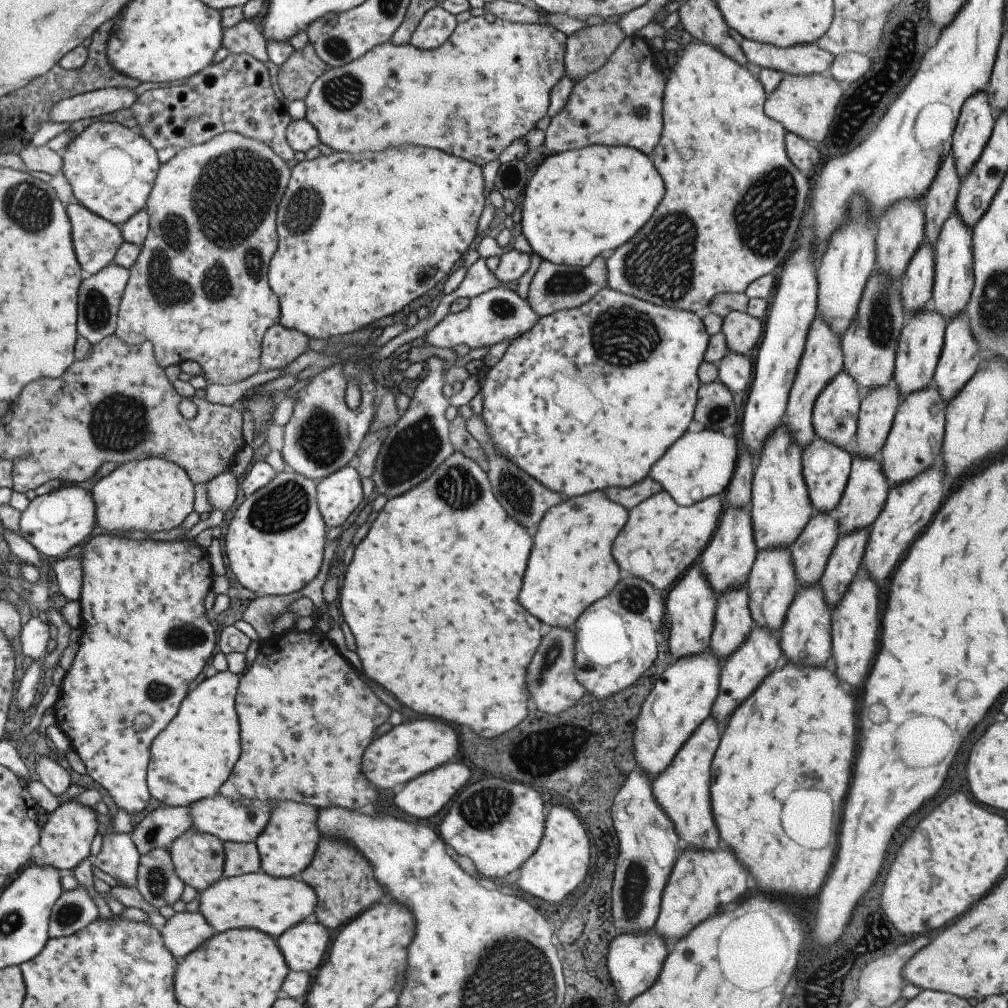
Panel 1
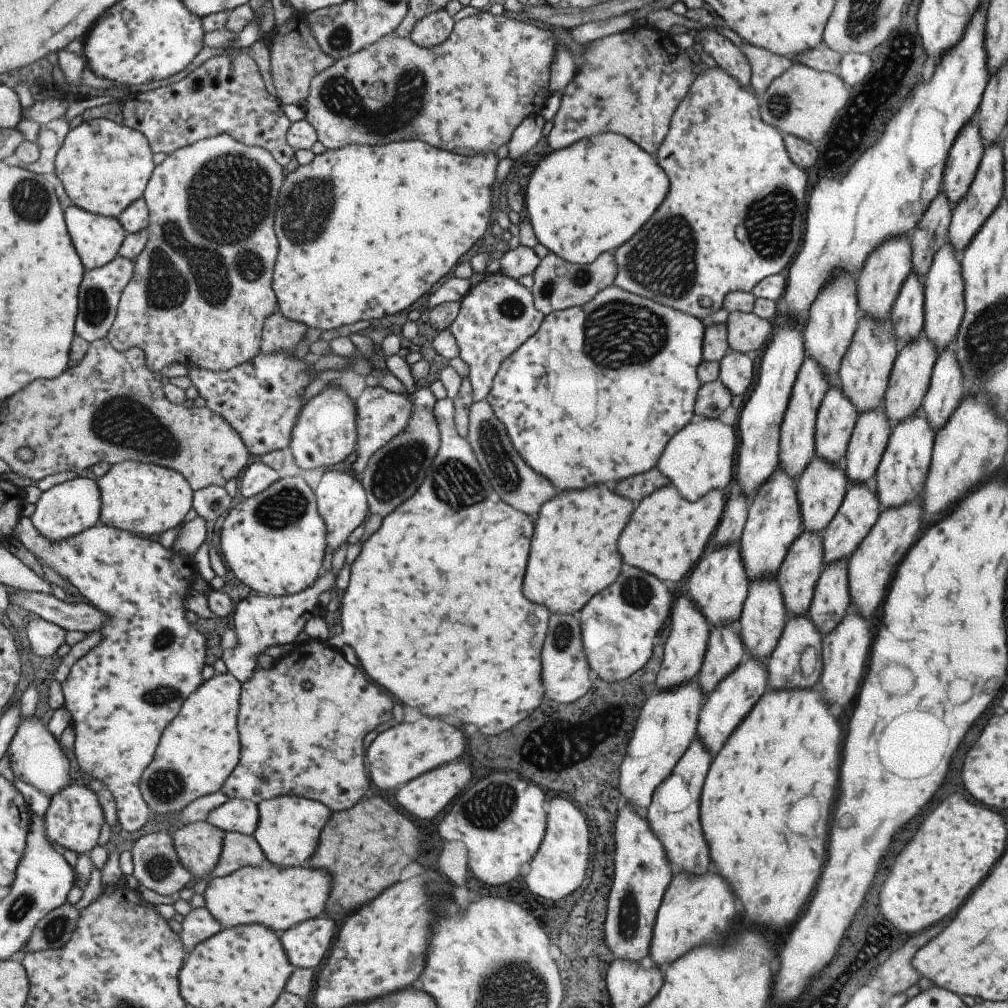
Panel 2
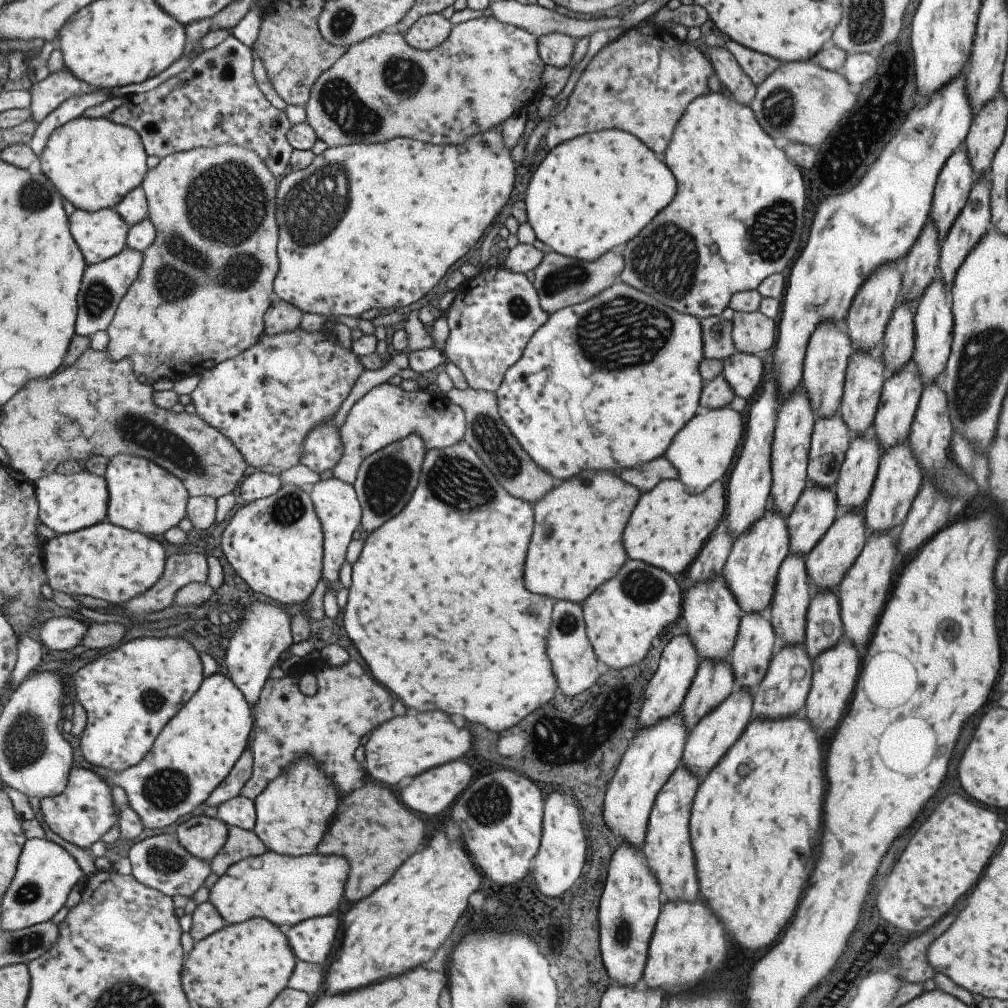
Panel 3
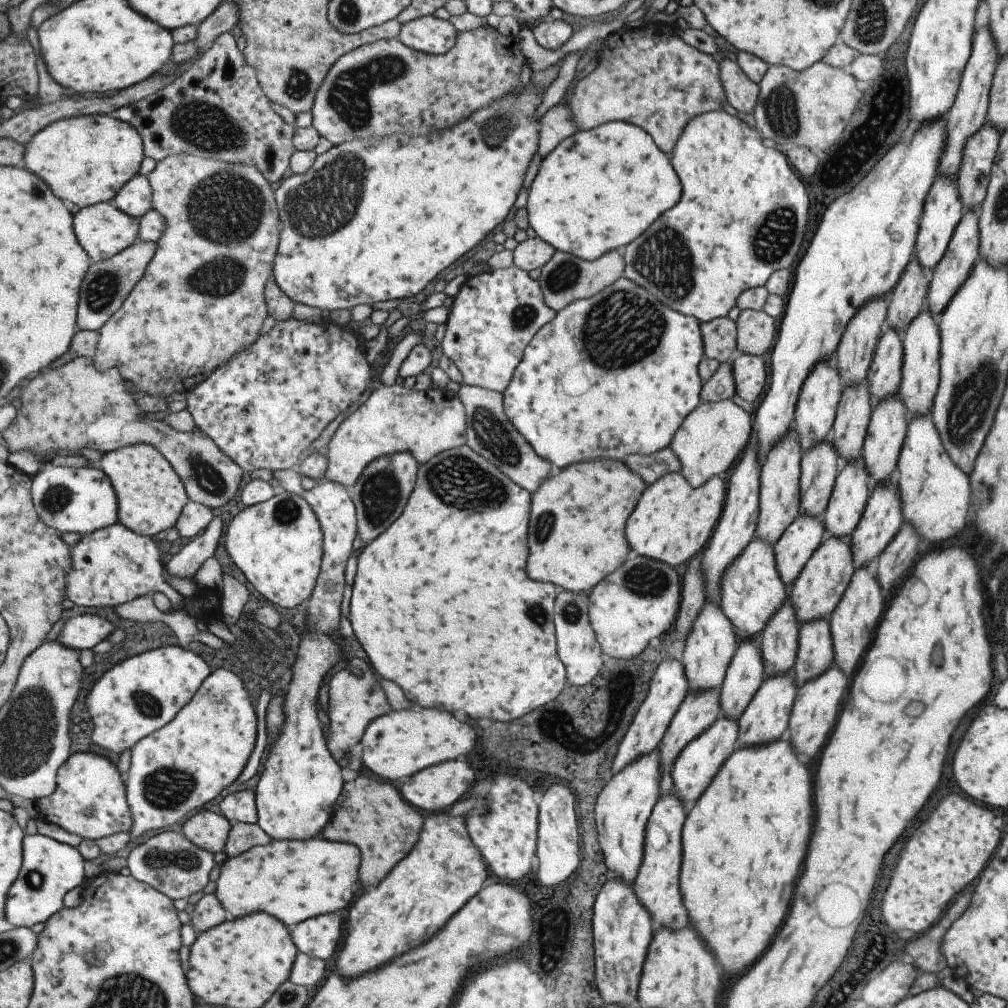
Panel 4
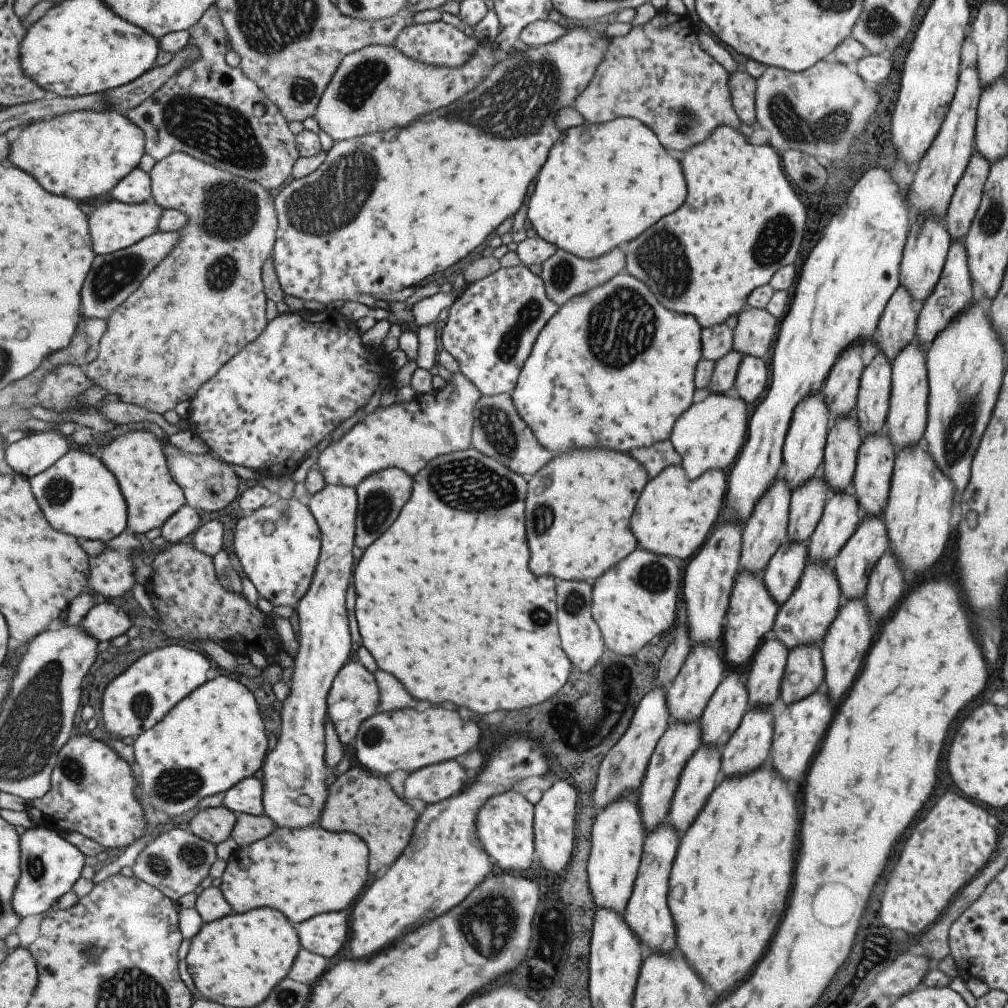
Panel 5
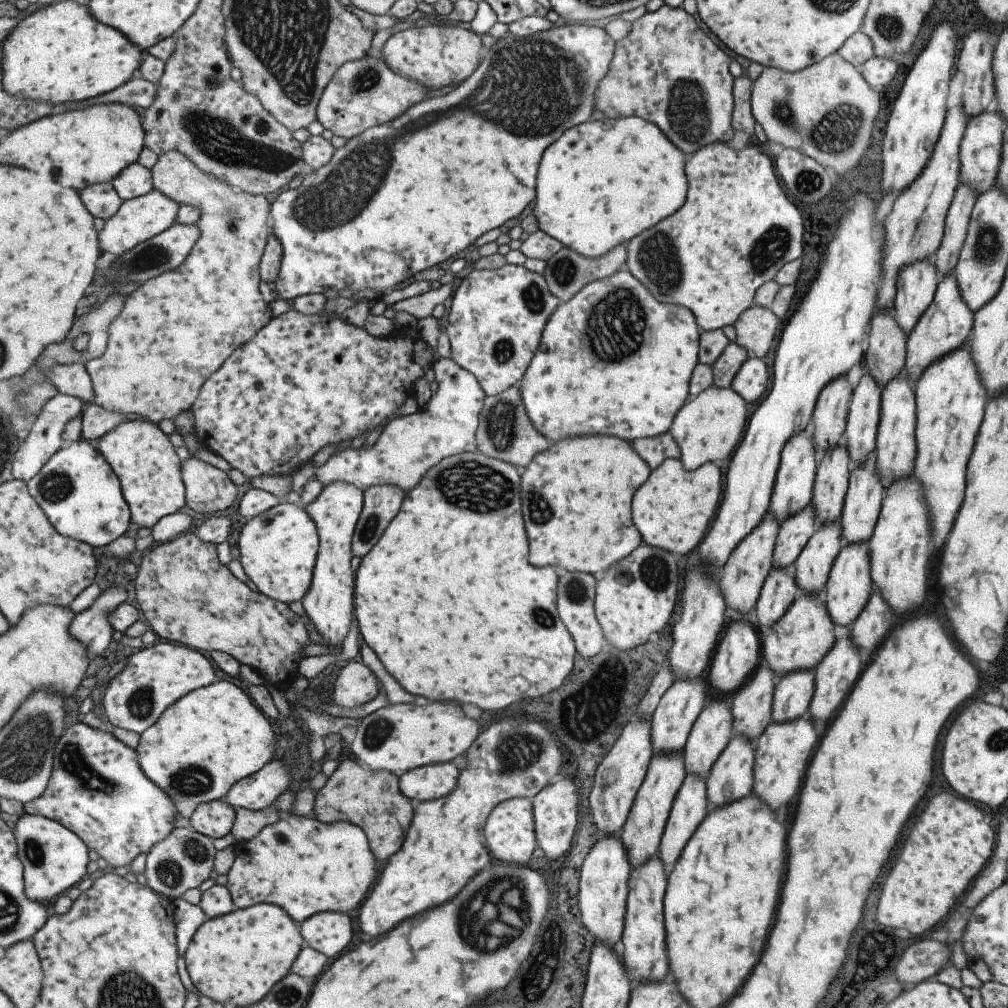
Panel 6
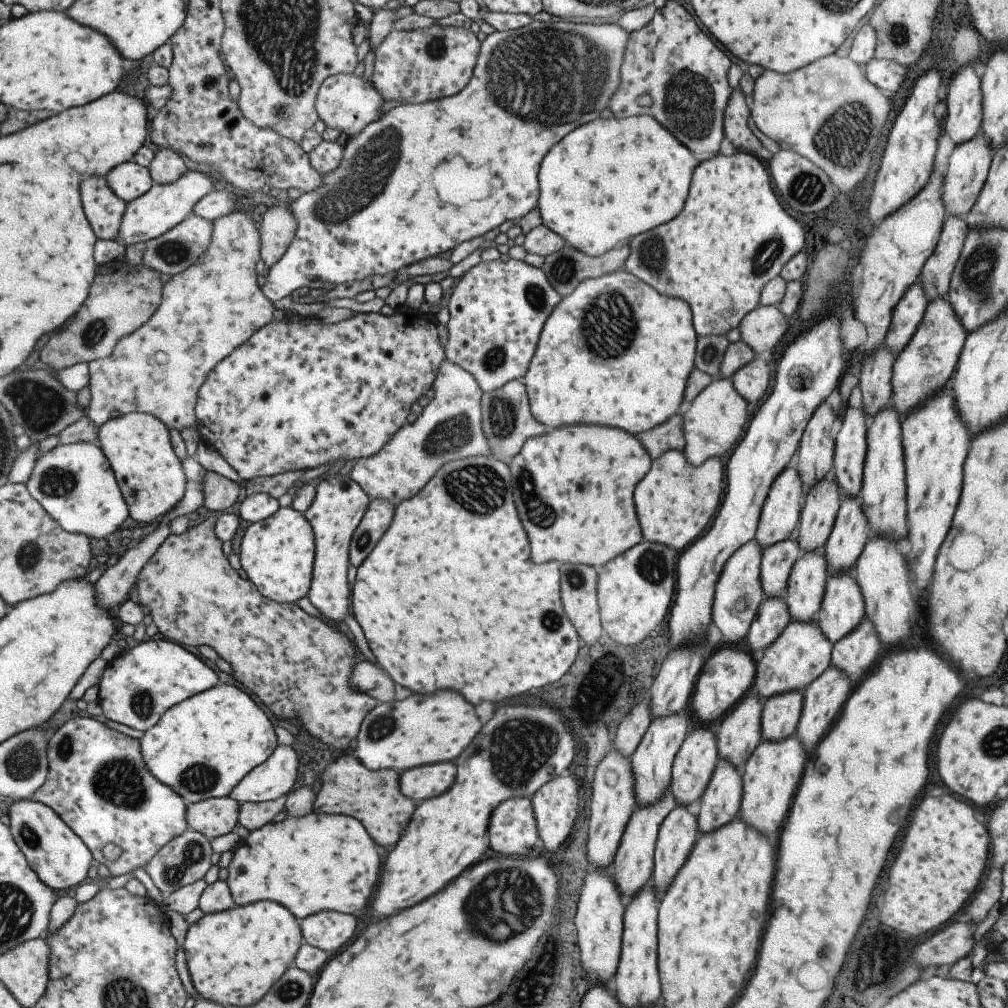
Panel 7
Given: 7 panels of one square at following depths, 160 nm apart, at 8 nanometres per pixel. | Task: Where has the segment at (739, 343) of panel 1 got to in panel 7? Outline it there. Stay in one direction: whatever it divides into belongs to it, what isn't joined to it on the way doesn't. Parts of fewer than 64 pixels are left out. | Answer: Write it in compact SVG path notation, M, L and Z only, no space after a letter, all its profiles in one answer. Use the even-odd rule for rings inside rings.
M757 305L738 324L740 340L756 357L764 357L781 340L787 330L787 319L776 305Z

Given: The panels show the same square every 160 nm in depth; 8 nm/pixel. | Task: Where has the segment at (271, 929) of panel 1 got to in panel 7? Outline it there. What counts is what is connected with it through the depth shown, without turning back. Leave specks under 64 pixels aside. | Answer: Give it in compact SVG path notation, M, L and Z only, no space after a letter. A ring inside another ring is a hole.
M311 811L302 817L287 817L249 831L232 850L231 860L226 866L226 883L235 906L260 900L273 901L283 905L297 920L321 911L355 914L369 902L377 876L380 876L379 865L377 846L356 818Z

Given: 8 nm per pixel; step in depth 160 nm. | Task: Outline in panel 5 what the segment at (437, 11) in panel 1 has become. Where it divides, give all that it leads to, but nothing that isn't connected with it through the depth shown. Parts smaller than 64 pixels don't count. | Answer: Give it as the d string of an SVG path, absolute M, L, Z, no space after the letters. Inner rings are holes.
M435 21L420 25L406 25L397 34L392 46L403 56L434 67L460 67L474 52L478 42L466 36L461 27Z

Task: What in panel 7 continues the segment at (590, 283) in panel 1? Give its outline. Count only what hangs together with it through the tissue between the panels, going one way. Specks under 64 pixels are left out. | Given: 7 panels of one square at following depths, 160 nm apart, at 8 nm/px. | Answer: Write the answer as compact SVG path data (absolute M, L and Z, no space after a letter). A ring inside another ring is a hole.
M622 242L601 256L590 257L565 244L547 255L540 269L551 288L560 297L566 297L582 280L600 277L623 267L629 251L627 243Z

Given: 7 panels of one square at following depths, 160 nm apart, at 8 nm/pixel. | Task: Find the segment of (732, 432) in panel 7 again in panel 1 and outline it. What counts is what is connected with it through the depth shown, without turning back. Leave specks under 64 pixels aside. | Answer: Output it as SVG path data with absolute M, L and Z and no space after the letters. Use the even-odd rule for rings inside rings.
M699 430L685 432L651 466L648 476L657 482L663 492L681 507L689 507L695 502L712 495L722 496L731 481L736 457L738 456L735 439L729 432Z

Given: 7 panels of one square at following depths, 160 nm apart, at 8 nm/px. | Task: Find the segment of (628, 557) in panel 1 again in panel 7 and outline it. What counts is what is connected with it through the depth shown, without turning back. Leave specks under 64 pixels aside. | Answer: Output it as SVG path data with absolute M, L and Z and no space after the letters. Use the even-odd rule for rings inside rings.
M671 449L654 458L650 462L650 469L637 482L632 494L643 540L668 546L674 552L686 549L708 528L718 509L723 486L723 466L718 457L706 458L699 466L693 466L687 462L682 451Z

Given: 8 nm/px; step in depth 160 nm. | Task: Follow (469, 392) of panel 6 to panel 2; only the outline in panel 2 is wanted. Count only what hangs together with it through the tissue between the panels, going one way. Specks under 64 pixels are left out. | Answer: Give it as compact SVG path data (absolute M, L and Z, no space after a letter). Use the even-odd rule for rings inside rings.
M381 386L366 387L354 403L356 442L355 442L355 462L350 468L353 473L352 478L360 481L361 474L367 465L368 459L381 446L389 440L398 436L406 427L412 414L412 402L407 395L393 394Z

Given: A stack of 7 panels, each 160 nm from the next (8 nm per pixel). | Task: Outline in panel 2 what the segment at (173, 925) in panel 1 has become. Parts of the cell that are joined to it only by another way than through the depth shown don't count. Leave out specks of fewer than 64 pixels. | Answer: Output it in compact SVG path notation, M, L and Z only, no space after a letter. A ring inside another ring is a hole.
M205 907L192 908L180 924L182 928L178 937L182 942L185 954L198 942L213 936L223 928Z

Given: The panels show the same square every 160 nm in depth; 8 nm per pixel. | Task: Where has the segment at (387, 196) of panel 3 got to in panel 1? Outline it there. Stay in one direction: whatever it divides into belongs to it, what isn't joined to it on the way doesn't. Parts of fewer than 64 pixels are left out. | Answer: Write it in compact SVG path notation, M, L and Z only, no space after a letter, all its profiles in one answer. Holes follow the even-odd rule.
M405 146L403 150L383 150L378 153L357 153L332 151L329 156L319 155L313 159L306 159L290 168L289 182L285 188L283 198L277 208L277 230L279 230L279 244L270 259L267 272L269 289L278 299L278 323L289 330L297 330L307 338L327 340L331 336L354 333L360 328L385 316L400 312L411 301L428 292L437 282L445 278L455 262L461 259L465 250L473 242L477 234L477 222L485 205L483 196L482 168L471 164L463 158L443 153L431 148L419 146Z

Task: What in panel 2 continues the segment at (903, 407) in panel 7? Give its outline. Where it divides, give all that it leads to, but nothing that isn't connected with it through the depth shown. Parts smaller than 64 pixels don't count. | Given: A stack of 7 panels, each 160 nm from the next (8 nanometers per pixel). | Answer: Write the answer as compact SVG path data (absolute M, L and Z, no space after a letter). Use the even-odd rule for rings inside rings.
M999 143L985 144L973 180L964 197L956 202L950 214L950 223L947 229L948 242L958 257L1002 199L1003 177L1001 146Z

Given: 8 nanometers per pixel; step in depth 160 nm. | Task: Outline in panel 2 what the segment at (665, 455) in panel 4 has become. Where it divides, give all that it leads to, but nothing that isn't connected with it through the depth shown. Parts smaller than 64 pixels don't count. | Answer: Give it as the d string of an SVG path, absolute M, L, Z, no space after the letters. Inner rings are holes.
M651 468L648 472L637 474L627 479L623 479L623 482L617 482L617 492L623 494L636 506L637 502L642 501L644 497L652 494L656 489L670 485L668 479L663 477L663 474Z

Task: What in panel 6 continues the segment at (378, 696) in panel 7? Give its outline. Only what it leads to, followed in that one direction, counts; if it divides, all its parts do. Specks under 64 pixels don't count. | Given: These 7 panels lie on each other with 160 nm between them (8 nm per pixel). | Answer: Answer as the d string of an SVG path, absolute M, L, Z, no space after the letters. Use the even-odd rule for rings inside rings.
M362 662L345 664L333 682L332 704L353 708L361 706L377 694L380 682Z

